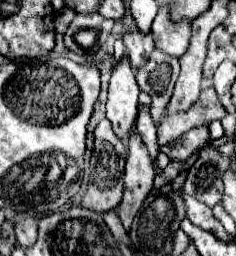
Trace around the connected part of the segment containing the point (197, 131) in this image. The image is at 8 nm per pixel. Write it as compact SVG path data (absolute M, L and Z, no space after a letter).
M198 125L190 131L186 131L182 137L178 137L172 145L174 145L174 151L166 151L166 155L172 159L172 161L180 161L180 163L186 163L194 153L198 153L198 149L210 139L210 131L208 131L208 125Z

